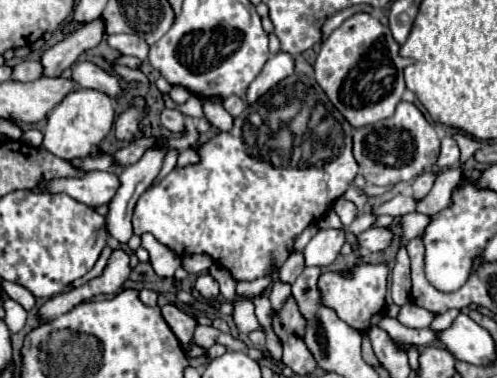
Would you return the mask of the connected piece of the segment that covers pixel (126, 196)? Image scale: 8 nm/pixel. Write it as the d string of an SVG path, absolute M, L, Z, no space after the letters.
M164 147L148 149L138 163L126 167L118 175L120 187L118 187L116 195L112 197L112 201L108 203L106 231L108 231L108 235L112 239L116 239L122 245L128 243L128 239L132 237L134 203L152 185L152 181L160 173L160 167L162 167L162 161L164 161L164 153L166 153Z

